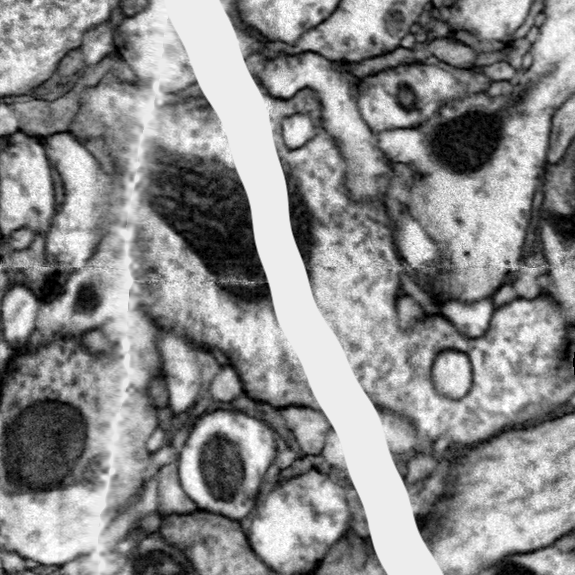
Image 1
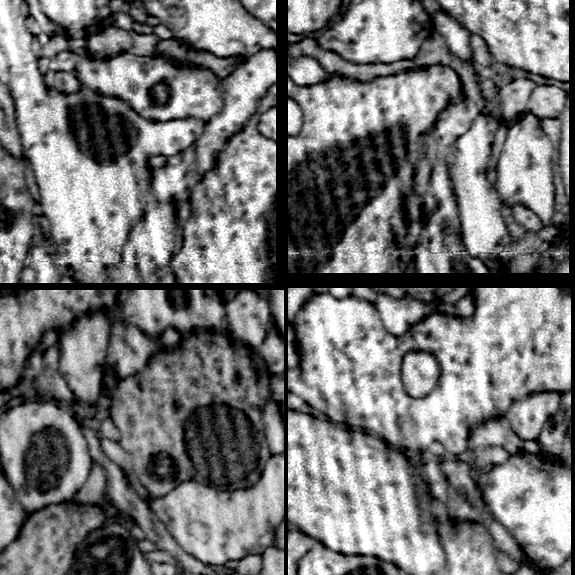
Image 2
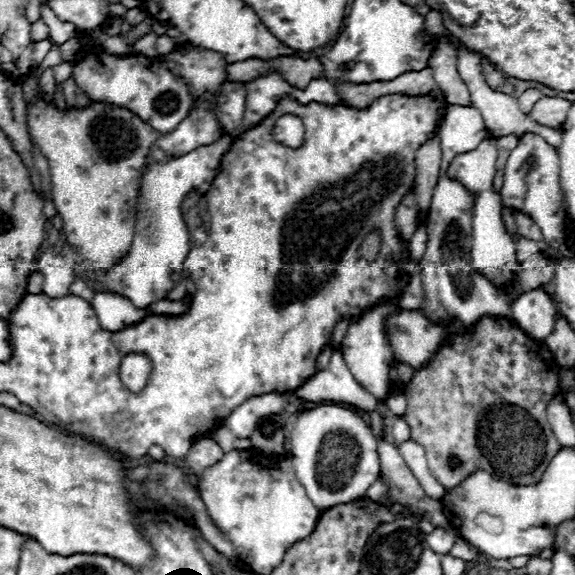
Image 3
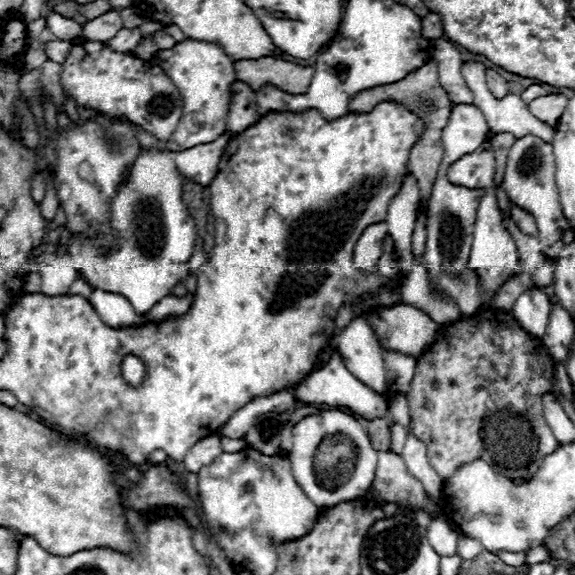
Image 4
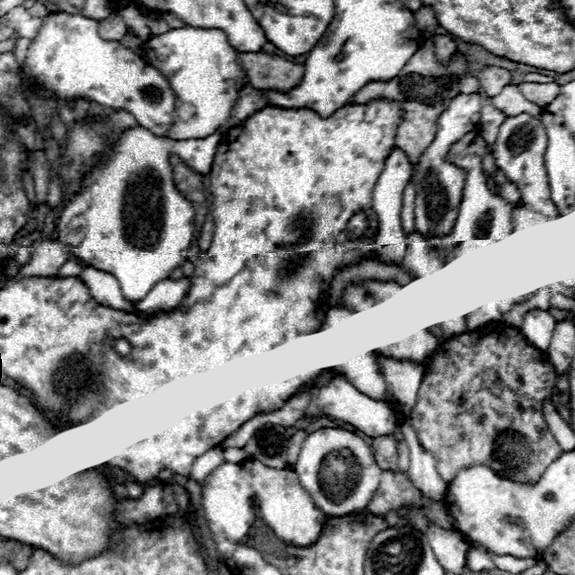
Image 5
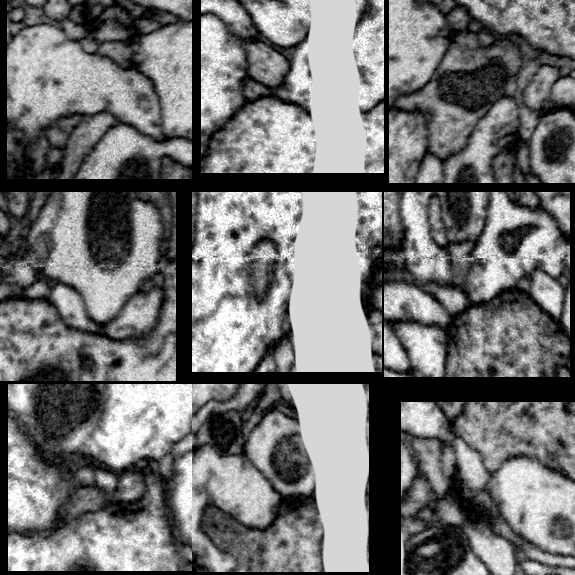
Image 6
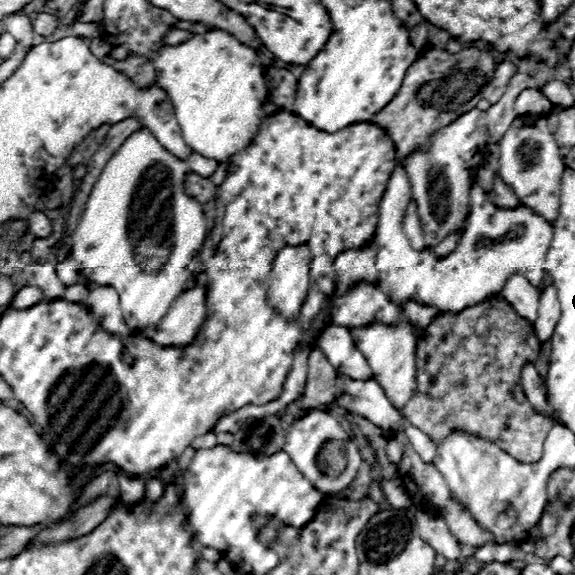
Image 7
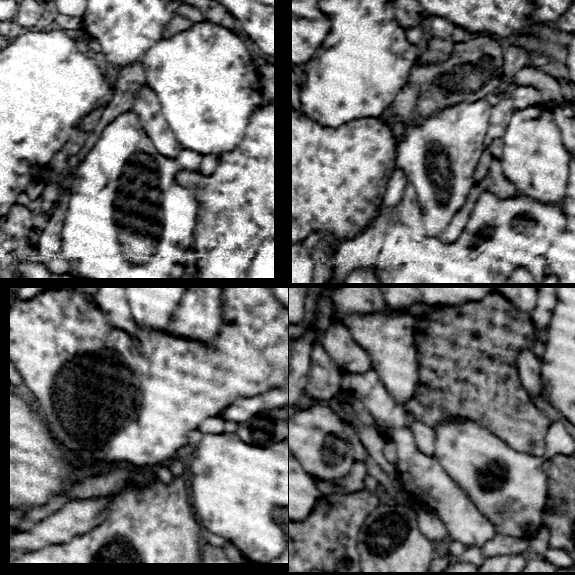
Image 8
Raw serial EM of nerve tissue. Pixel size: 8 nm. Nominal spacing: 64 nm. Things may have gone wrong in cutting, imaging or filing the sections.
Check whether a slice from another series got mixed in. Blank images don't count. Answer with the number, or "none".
none

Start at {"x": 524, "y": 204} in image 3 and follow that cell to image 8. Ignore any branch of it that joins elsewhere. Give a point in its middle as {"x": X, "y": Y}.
{"x": 536, "y": 160}

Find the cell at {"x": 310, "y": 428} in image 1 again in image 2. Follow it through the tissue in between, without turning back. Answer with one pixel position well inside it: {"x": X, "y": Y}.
{"x": 527, "y": 416}

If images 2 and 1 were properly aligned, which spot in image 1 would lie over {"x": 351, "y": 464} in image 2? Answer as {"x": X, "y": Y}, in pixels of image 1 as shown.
{"x": 526, "y": 463}

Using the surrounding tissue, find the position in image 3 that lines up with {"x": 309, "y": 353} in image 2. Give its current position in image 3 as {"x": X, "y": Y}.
{"x": 26, "y": 354}

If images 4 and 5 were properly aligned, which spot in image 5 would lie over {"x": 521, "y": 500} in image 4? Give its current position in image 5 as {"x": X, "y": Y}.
{"x": 527, "y": 513}

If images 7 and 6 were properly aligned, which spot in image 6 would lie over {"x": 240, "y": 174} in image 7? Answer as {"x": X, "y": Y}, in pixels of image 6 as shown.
{"x": 226, "y": 157}

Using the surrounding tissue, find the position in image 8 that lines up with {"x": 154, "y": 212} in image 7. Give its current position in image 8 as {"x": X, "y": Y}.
{"x": 140, "y": 202}

